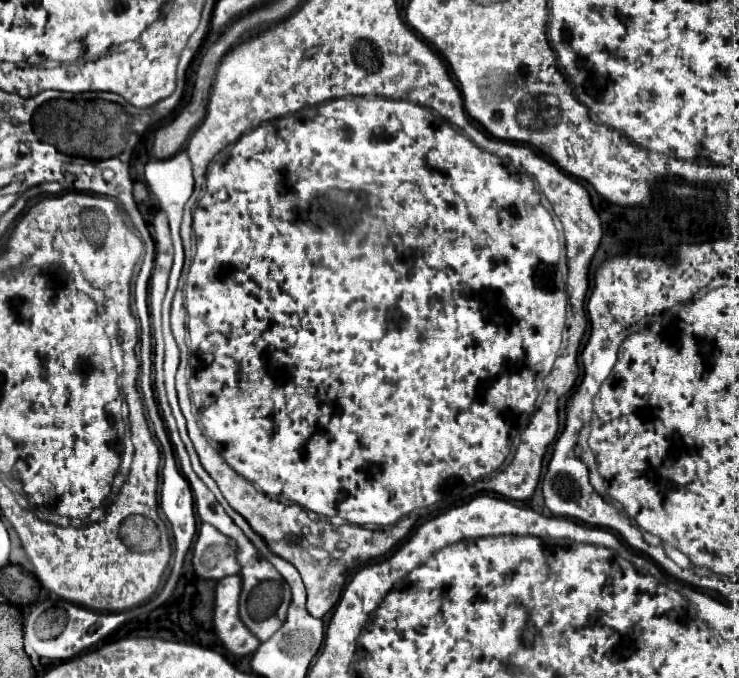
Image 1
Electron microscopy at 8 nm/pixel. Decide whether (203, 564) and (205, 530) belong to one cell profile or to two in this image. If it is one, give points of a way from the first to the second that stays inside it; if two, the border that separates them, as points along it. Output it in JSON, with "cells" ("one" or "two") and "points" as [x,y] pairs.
{"cells":"one","points":[[200,547]]}

